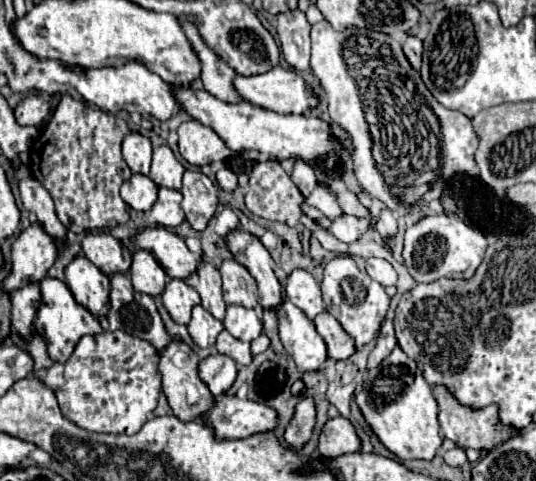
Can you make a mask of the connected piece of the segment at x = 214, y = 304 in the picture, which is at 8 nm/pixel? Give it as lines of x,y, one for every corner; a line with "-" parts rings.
202,261
200,269
184,279
190,287
194,287
202,297
202,307
212,313
216,319
224,319
226,303
222,299
222,279
214,265

